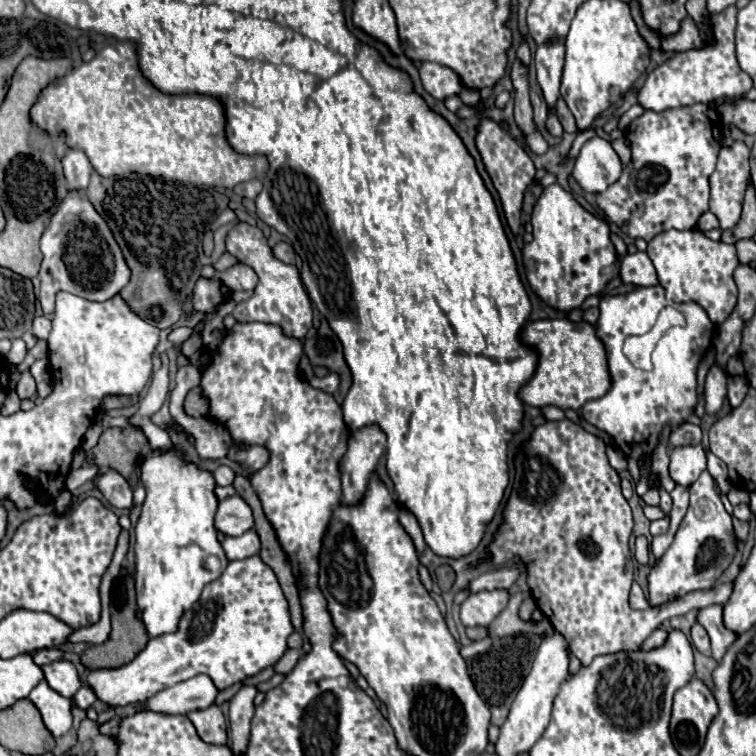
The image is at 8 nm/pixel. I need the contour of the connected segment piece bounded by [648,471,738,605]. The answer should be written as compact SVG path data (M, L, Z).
M702 471L702 475L690 485L690 507L674 535L670 549L650 571L648 603L662 605L676 601L690 591L710 589L722 575L722 571L730 565L736 553L736 545L738 541L732 529L732 517L726 513L720 501L720 493L714 485L714 479L708 471Z

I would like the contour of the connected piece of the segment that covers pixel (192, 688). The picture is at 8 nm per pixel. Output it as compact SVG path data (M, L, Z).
M196 675L188 681L176 683L148 701L144 701L140 707L146 711L156 711L164 715L186 715L196 709L206 709L214 703L218 695L218 689L214 687L212 679L208 675Z

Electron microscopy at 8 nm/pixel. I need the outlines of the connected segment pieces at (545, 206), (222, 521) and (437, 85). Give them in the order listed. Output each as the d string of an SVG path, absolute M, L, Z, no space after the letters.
M550 185L542 191L532 209L530 223L534 239L524 245L522 261L528 285L546 305L558 311L572 311L586 297L598 295L620 273L608 223L586 211L560 185Z
M238 495L228 497L218 503L218 513L216 513L216 529L222 531L224 535L238 537L252 529L254 517L252 509L246 505L246 501Z
M430 61L420 65L420 79L426 93L430 93L438 101L458 95L463 88L460 77L452 69Z

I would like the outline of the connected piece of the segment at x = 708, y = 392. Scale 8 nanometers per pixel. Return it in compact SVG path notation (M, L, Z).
M714 365L706 375L704 385L704 409L708 415L716 415L722 409L722 403L726 399L726 375L724 369Z

